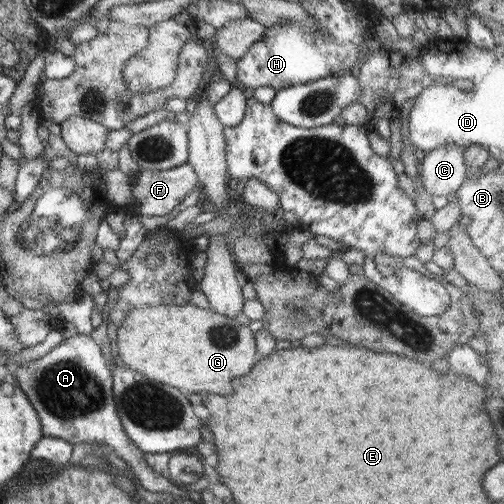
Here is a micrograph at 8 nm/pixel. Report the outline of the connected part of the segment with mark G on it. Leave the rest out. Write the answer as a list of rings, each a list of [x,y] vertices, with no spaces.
[[[158,305],[135,308],[117,330],[117,347],[124,365],[185,394],[232,394],[232,378],[246,376],[264,357],[258,354],[254,332],[249,326],[241,326],[236,318],[191,305]]]

